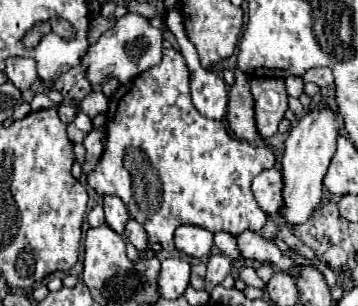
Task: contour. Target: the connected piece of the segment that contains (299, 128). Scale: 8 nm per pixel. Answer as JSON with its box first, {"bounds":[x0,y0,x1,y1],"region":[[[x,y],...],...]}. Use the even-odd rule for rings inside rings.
{"bounds":[282,107,340,225],"region":[[[330,107],[310,109],[304,117],[296,121],[286,139],[286,151],[282,157],[282,177],[284,177],[284,219],[288,225],[304,223],[322,197],[322,179],[328,171],[332,155],[336,153],[336,139],[340,133],[340,115]]]}

